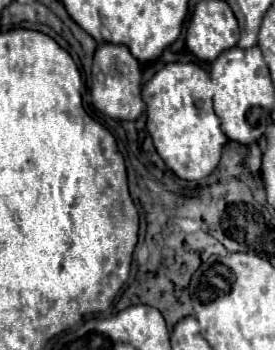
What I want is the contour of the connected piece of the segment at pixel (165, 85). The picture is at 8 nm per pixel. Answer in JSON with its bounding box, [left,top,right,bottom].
[141,63,227,179]

